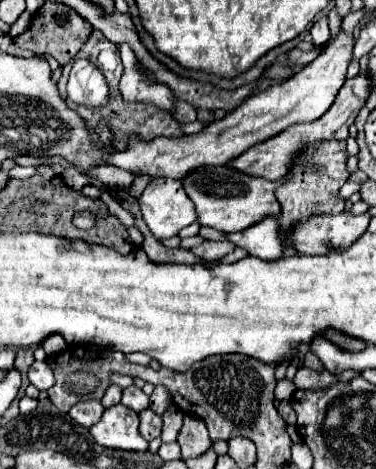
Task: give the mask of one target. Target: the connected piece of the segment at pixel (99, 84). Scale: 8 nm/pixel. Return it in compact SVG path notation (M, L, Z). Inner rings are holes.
M75 60L69 82L67 82L69 98L81 106L107 106L107 100L111 96L107 80L103 80L103 74L99 74L99 68L95 68L89 60Z

